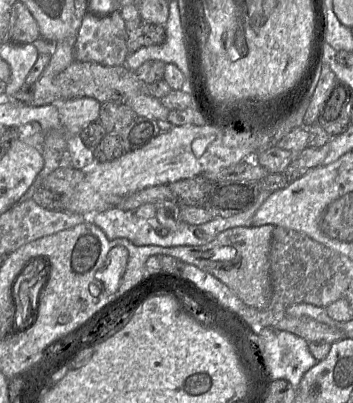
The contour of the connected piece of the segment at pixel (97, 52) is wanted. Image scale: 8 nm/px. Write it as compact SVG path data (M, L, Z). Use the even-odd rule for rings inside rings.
M87 11L74 43L74 59L106 66L125 65L127 30L119 11L97 15Z

